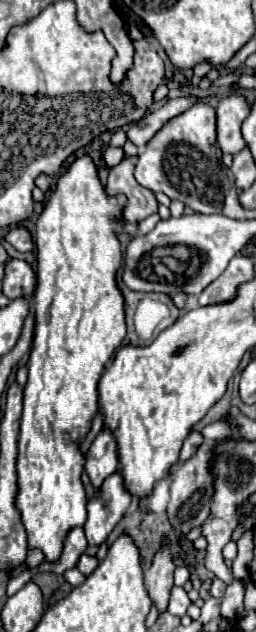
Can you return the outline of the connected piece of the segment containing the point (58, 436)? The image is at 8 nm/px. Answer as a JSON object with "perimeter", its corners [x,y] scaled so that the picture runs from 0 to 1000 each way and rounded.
{"perimeter":[[[328,244],[219,285],[141,351],[148,449],[125,484],[141,513],[70,690],[63,804],[78,807],[109,842],[109,864],[156,867],[180,886],[227,886],[258,842],[336,826],[336,782],[313,759],[336,725],[313,712],[313,699],[352,684],[359,665],[383,652],[383,601],[453,547],[469,547],[492,532],[484,468],[453,449],[453,430],[477,421],[477,392],[453,370],[477,354],[477,348],[461,348],[461,329],[477,329],[477,316],[414,310],[414,297],[383,278],[383,263],[352,244]]]}

